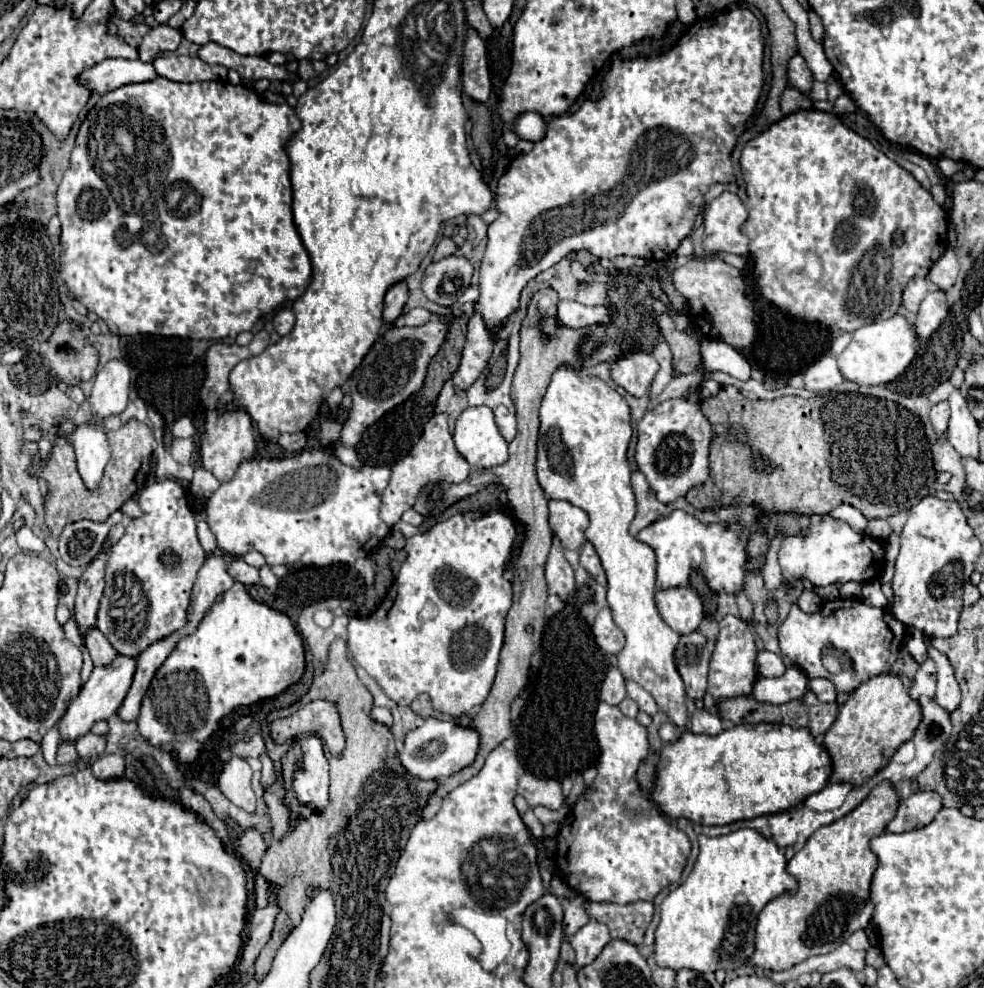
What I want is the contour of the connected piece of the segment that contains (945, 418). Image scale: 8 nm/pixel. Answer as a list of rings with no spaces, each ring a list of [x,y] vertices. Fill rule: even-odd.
[[[943,401],[943,403],[937,403],[933,409],[931,409],[931,421],[933,421],[933,427],[935,431],[941,435],[941,431],[947,429],[947,423],[949,423],[949,405]]]

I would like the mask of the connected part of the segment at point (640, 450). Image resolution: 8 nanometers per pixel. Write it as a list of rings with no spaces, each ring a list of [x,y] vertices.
[[[683,397],[667,399],[645,413],[639,423],[635,461],[661,503],[673,503],[685,497],[689,489],[707,481],[711,433],[711,423],[703,415],[699,401],[687,401]]]

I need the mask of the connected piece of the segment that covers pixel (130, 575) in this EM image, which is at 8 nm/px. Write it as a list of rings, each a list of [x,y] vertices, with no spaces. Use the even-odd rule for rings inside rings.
[[[157,481],[139,495],[143,517],[133,519],[109,555],[97,629],[123,657],[139,657],[147,645],[187,625],[187,609],[205,551],[197,541],[189,493],[177,481]]]

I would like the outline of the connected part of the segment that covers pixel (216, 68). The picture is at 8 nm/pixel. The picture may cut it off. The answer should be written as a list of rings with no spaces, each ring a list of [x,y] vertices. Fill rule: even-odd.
[[[163,55],[155,59],[153,63],[157,75],[179,81],[179,83],[191,83],[191,81],[211,81],[227,79],[227,67],[223,65],[207,65],[199,57],[185,57],[185,55]]]

